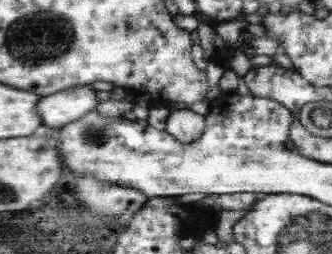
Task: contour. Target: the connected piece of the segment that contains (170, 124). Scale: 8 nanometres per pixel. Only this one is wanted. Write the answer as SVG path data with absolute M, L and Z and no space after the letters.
M177 109L169 113L165 121L165 132L178 137L183 143L195 141L206 130L206 117L193 109Z

